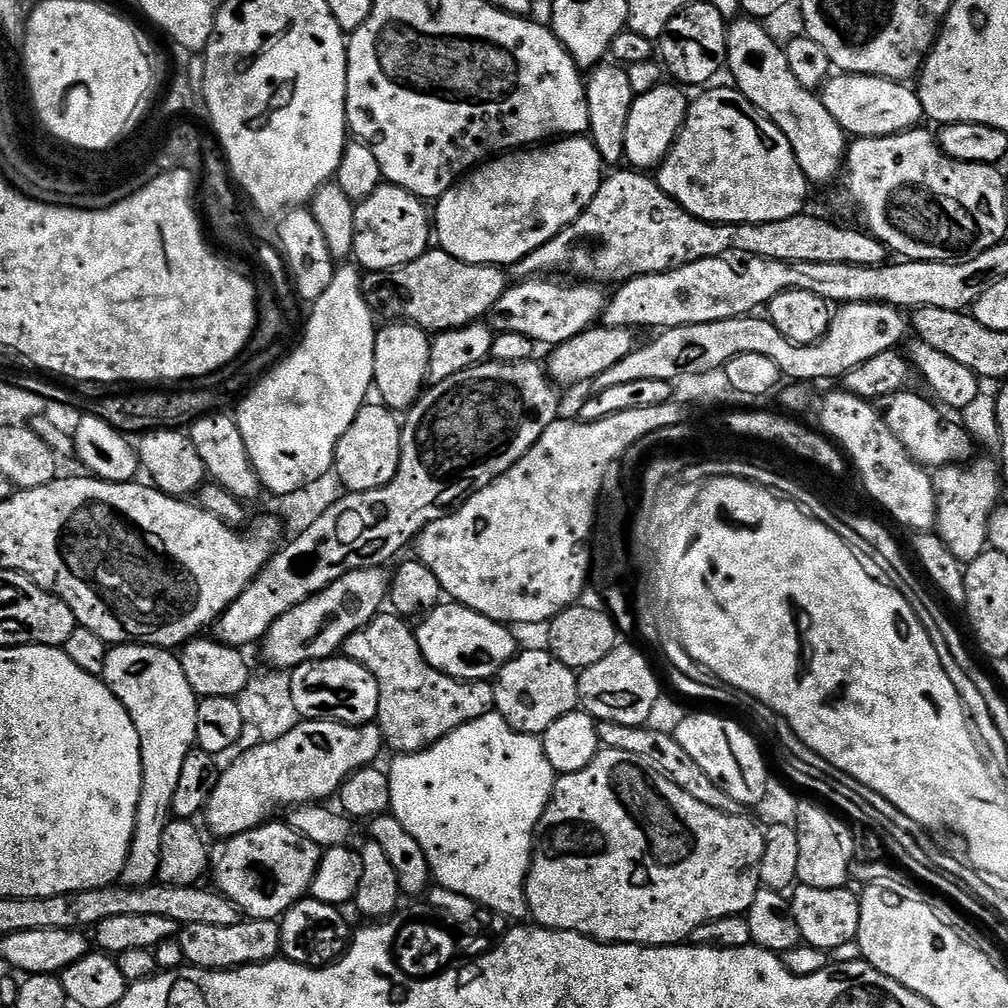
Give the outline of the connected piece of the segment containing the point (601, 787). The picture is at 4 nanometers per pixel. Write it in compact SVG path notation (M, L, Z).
M601 747L596 757L577 772L565 772L555 781L552 795L545 808L534 837L532 864L528 868L528 876L524 880L524 897L528 903L528 916L539 927L553 928L563 932L577 932L589 936L591 940L599 940L606 944L638 944L641 946L667 946L685 943L698 926L711 920L727 916L742 916L747 913L750 902L754 902L754 894L760 887L760 863L764 849L765 829L759 828L744 814L733 814L714 810L698 798L686 794L682 786L678 786L669 776L655 774L644 776L646 765L638 754L626 754L626 750L614 750Z

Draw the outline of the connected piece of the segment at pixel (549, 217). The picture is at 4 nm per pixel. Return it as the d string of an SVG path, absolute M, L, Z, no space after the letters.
M577 137L562 138L545 146L518 150L485 161L437 201L436 212L434 208L434 234L437 243L440 242L445 255L470 265L506 268L531 254L520 264L521 277L524 278L546 274L549 273L546 271L556 268L566 268L568 253L580 240L573 223L603 189L606 178L604 171L606 166L595 143Z

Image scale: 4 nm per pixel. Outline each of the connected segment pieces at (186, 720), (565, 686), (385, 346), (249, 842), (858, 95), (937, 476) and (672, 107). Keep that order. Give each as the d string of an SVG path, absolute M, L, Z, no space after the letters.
M116 644L107 649L102 679L122 702L136 728L136 739L140 741L140 765L142 766L142 794L138 798L138 814L132 835L132 849L124 867L123 883L129 888L151 884L160 874L162 834L166 830L172 803L178 800L179 780L187 756L197 747L196 723L198 722L198 697L196 691L186 682L186 674L180 665L180 657L167 648L155 648L149 644Z
M543 647L540 648L532 648L529 652L517 651L511 660L499 665L494 677L495 711L500 713L500 717L511 726L513 732L521 732L537 738L543 737L544 732L550 730L554 722L558 722L558 718L575 712L581 707L580 681L577 673L566 667L557 656L552 655Z
M411 322L388 324L376 333L376 348L370 355L374 358L376 371L375 391L384 407L397 414L404 414L420 399L429 379L428 363L431 361L430 336L425 329Z
M287 822L272 823L261 823L258 828L251 828L249 832L225 839L220 857L217 860L215 857L214 860L215 891L220 892L230 902L234 902L234 906L238 906L241 913L250 920L279 921L284 913L289 912L299 900L309 895L314 874L320 865L322 849L317 844L310 842L310 838L298 834L298 830L294 830Z
M836 74L825 82L822 99L826 110L834 114L834 122L838 122L838 126L842 126L849 137L897 136L909 132L925 119L919 91L915 87L908 87L912 86L881 76Z
M976 458L967 466L964 464L948 464L944 468L935 469L932 472L932 485L936 495L936 526L934 531L936 535L942 538L946 550L950 550L950 554L954 554L954 558L958 558L960 563L966 566L989 547L988 527L990 526L990 518L992 512L1001 503L1000 476L990 461Z
M661 82L654 90L639 93L633 100L624 139L624 160L633 169L656 170L664 163L672 143L676 141L684 126L684 118L688 115L690 100L689 97L684 97L683 91L685 92L685 89L675 83Z

